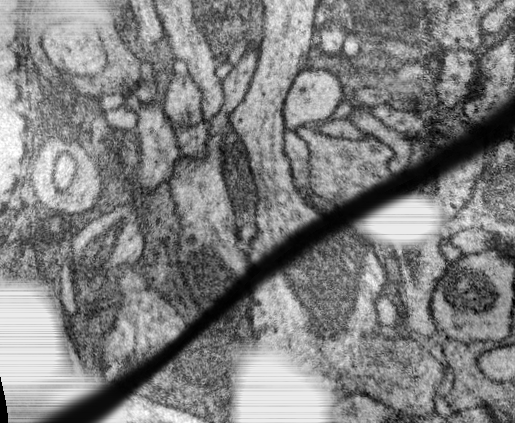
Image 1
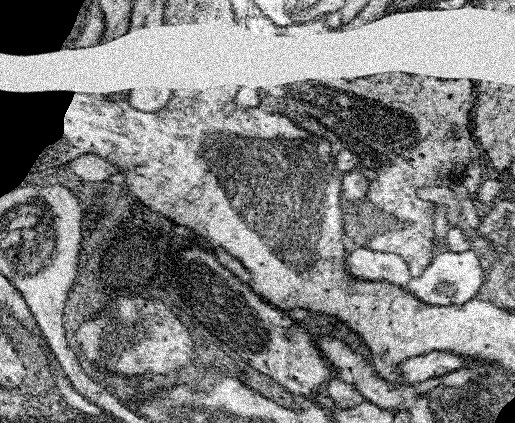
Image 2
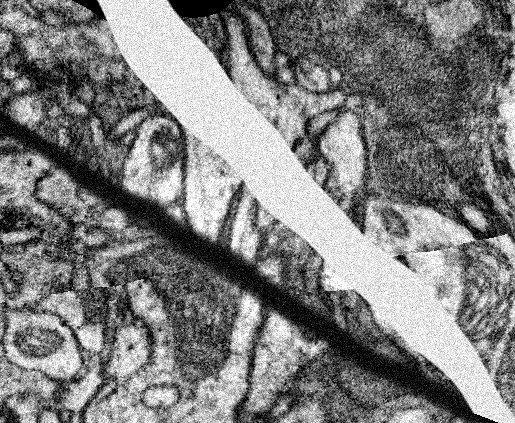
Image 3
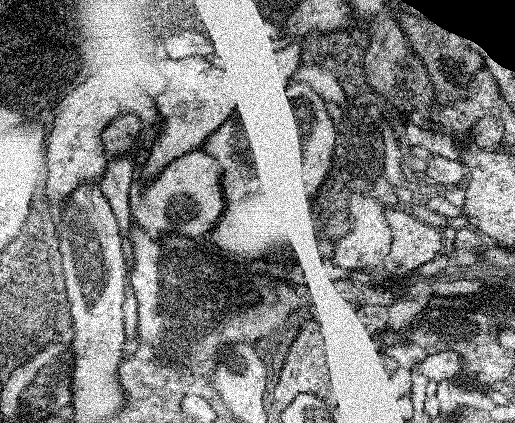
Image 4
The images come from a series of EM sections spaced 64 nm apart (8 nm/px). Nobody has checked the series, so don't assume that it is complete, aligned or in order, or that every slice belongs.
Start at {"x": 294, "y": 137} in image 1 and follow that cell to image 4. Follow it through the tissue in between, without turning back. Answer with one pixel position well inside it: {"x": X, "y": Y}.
{"x": 183, "y": 200}

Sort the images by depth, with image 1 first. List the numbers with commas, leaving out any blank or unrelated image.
1, 2, 3, 4

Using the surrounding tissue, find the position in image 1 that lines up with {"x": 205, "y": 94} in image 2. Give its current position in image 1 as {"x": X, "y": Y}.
{"x": 384, "y": 364}

